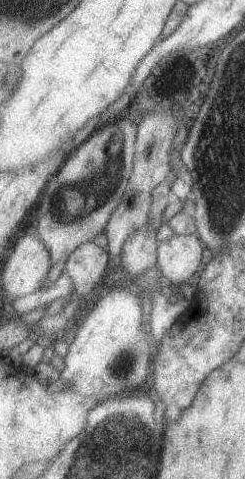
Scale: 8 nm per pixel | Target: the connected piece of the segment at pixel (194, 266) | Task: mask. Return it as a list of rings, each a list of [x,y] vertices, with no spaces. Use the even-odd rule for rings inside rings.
[[[199,234],[180,235],[161,242],[158,268],[174,285],[191,283],[203,266],[203,242]]]

